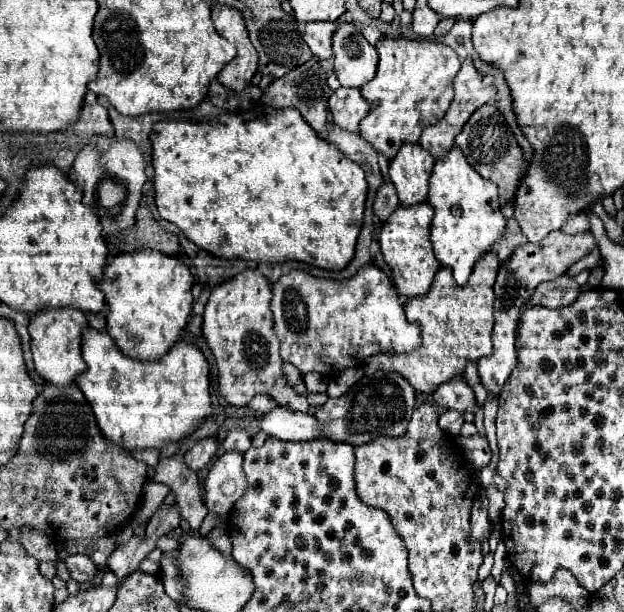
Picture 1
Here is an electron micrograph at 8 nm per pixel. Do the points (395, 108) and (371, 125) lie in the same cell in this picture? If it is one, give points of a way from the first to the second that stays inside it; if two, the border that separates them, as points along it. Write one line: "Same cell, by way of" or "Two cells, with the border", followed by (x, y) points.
Same cell, by way of (373, 130)

